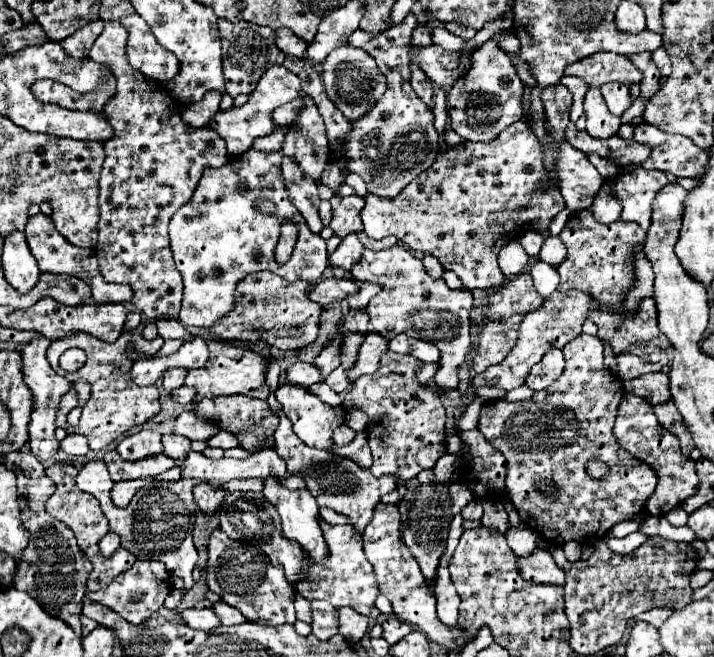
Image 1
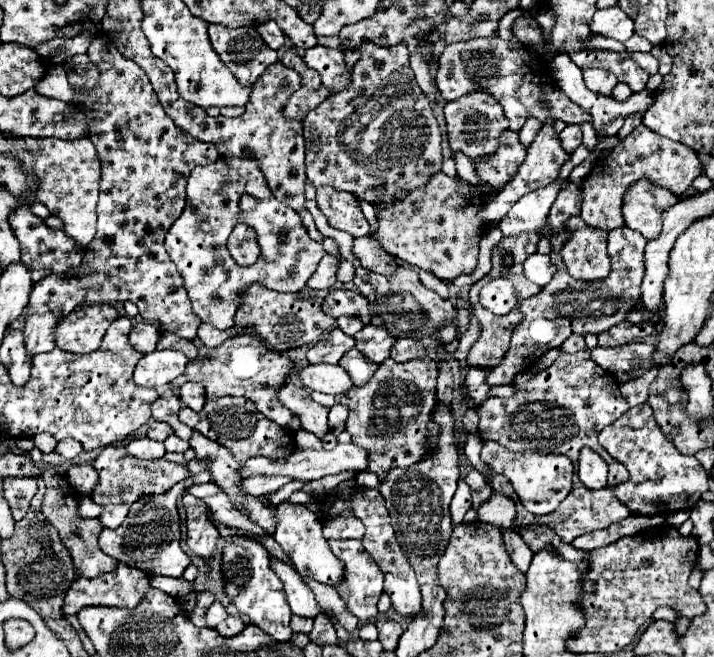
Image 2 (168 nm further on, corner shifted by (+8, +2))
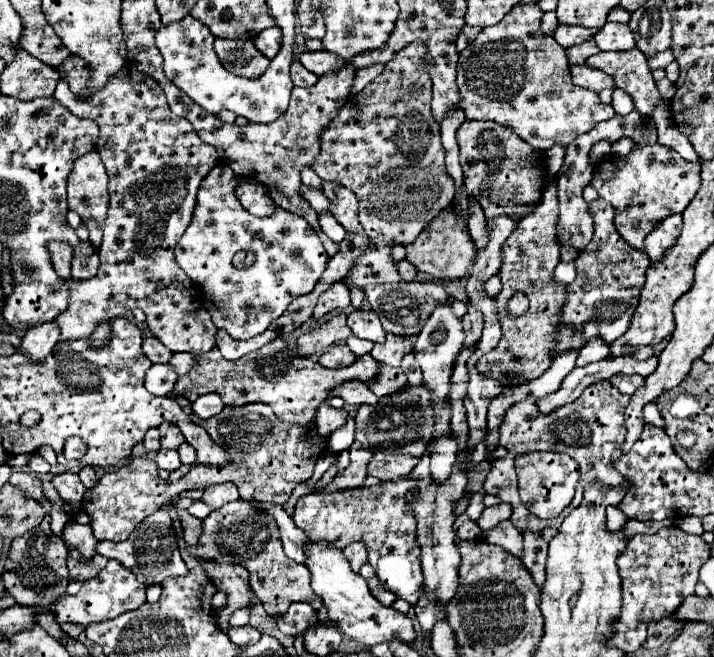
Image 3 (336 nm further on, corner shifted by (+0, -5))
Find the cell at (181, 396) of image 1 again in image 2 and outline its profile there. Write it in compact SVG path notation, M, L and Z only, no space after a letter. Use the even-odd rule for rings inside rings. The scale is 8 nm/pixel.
M188 382L188 384L180 386L178 396L180 396L184 406L188 406L188 408L192 408L196 412L202 410L202 406L206 402L204 400L204 388L202 388L202 384L196 384L196 382Z

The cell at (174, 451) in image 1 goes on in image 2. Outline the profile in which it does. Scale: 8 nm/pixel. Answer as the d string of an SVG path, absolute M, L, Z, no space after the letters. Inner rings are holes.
M176 434L168 436L164 440L164 446L166 446L166 452L182 452L184 454L188 450L188 442L186 440L180 440Z

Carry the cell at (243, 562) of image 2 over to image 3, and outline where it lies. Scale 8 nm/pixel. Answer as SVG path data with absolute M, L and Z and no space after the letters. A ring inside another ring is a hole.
M292 603L288 613L278 619L278 629L286 635L298 635L304 633L308 627L312 627L318 621L316 609L306 603Z

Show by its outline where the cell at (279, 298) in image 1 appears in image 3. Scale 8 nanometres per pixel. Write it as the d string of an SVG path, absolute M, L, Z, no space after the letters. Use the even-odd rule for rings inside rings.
M338 315L338 317L330 319L328 323L320 325L318 329L312 329L312 331L304 333L298 339L296 355L310 357L314 353L322 353L322 351L326 351L326 347L330 347L334 343L340 343L340 341L346 341L350 335L352 335L352 331L346 325L346 315Z

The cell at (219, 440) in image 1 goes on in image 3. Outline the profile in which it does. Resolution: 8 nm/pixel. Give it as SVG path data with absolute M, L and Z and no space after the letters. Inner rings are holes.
M162 423L162 427L158 427L158 429L160 429L160 445L162 445L162 449L178 449L184 443L182 433L178 431L178 427L174 427L170 423Z

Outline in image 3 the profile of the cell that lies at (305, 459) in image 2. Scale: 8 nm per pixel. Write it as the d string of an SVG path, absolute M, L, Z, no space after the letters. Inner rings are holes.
M380 453L370 461L368 475L382 479L382 481L404 477L404 475L410 475L410 471L418 465L418 461L420 461L420 457L414 457L414 455Z

